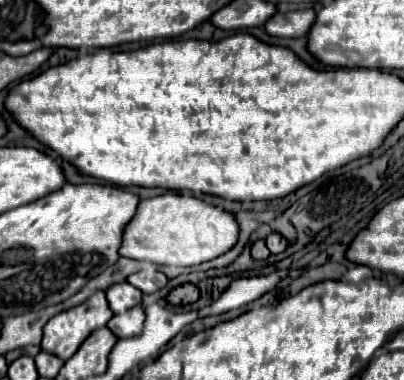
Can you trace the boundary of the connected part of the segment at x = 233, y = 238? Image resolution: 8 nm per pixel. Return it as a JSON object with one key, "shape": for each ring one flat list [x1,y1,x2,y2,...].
{"shape":[[167,192,141,200,135,218,131,218,123,232,119,256,165,266,195,266,225,254,237,242,237,236,239,226,233,214,211,204,203,204,189,192]]}

